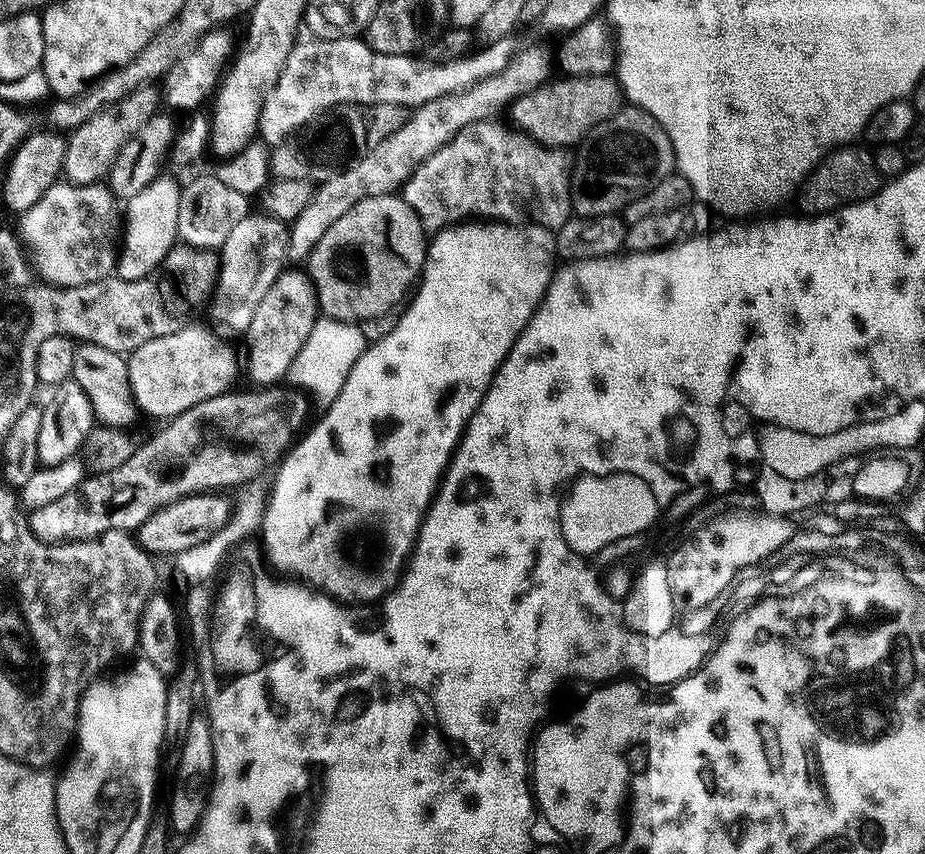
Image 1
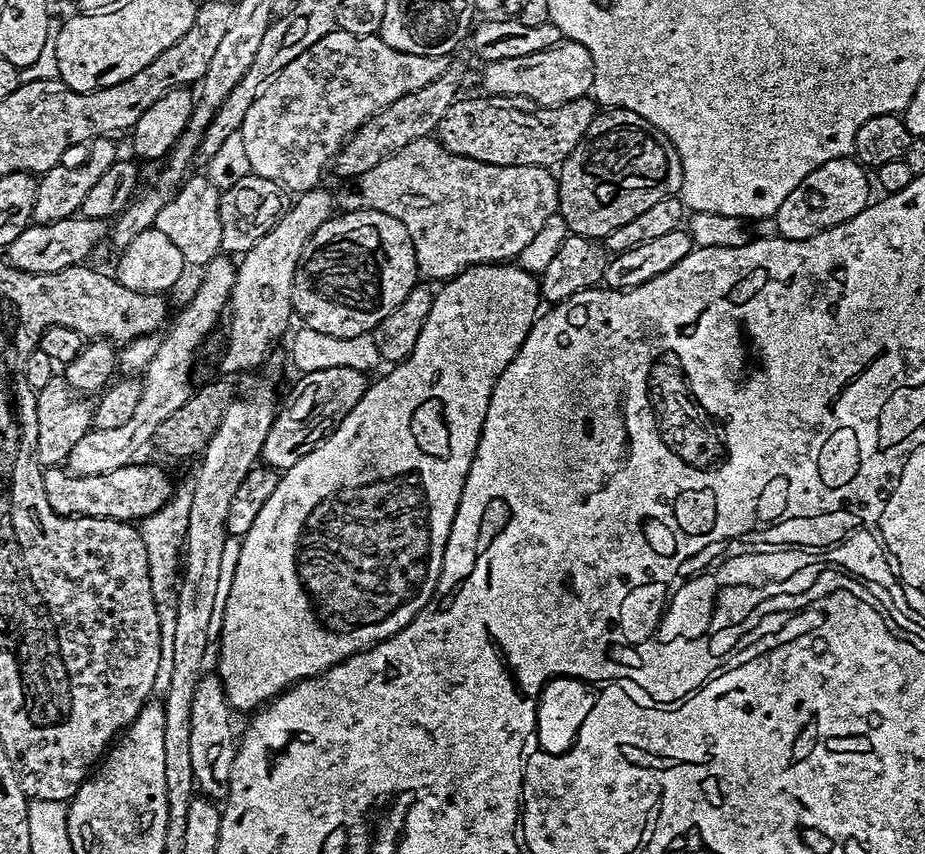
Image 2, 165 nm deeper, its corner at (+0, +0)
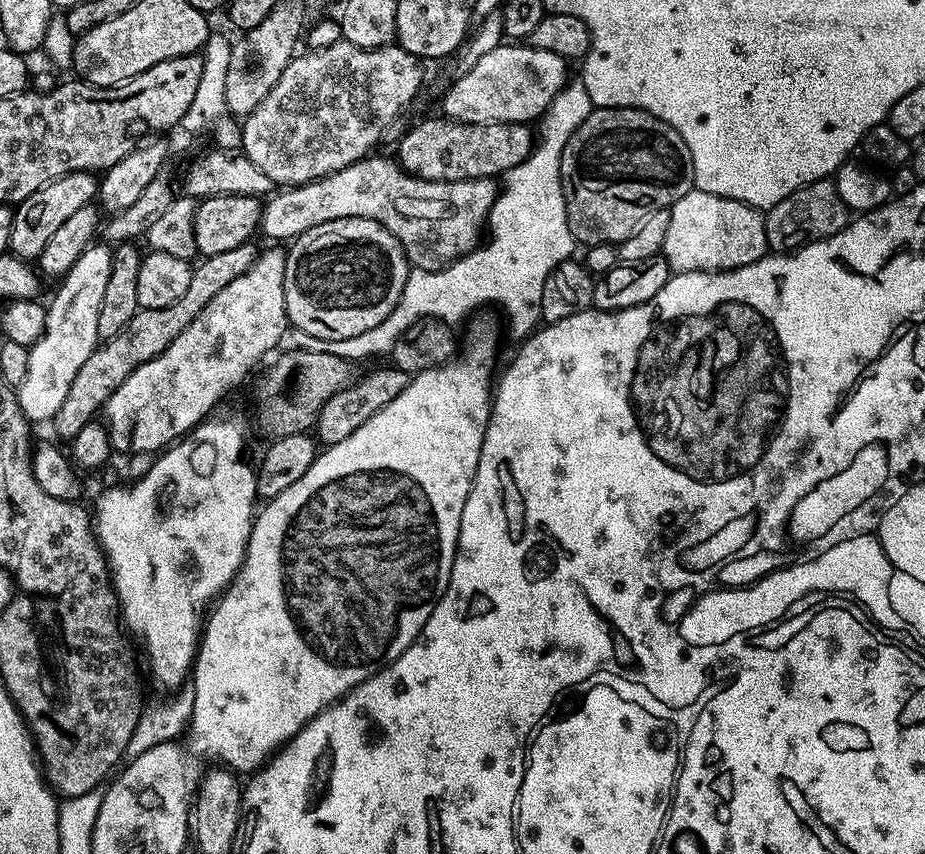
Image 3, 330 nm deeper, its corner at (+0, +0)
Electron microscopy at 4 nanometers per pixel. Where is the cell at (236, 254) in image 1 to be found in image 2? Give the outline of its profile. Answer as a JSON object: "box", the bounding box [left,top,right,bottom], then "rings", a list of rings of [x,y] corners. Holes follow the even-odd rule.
{"box":[66,255,238,476],"rings":[[[218,255],[210,263],[203,265],[202,273],[199,273],[198,280],[204,284],[204,332],[200,332],[200,340],[176,340],[176,344],[172,344],[164,336],[160,341],[158,354],[143,373],[141,398],[130,420],[117,429],[104,431],[93,427],[89,430],[74,446],[74,450],[70,450],[66,461],[67,471],[73,472],[75,476],[101,476],[125,468],[137,459],[136,451],[139,448],[155,439],[158,426],[189,400],[194,391],[191,372],[196,364],[196,352],[200,352],[209,343],[210,337],[216,332],[216,323],[219,320],[221,323],[222,313],[229,307],[232,299],[238,269],[234,260],[232,264],[232,260],[231,255]]]}

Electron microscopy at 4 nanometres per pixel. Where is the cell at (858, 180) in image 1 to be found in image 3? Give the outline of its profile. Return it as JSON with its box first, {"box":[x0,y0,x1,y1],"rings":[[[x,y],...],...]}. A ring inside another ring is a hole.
{"box":[764,179,850,254],"rings":[[[831,179],[815,180],[790,194],[782,202],[767,209],[764,217],[769,249],[776,254],[787,254],[804,247],[814,240],[825,240],[835,232],[841,232],[850,219],[850,210],[842,202],[835,183]]]}

